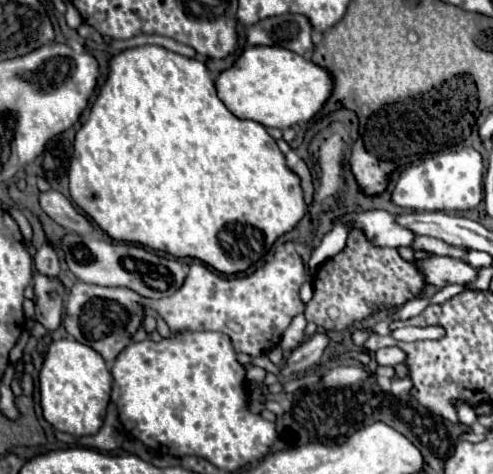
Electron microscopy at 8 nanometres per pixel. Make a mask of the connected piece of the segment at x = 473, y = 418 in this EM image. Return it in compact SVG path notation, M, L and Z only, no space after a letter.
M455 400L455 410L459 416L459 422L465 426L473 426L477 422L477 414L469 404L463 404L461 400Z

